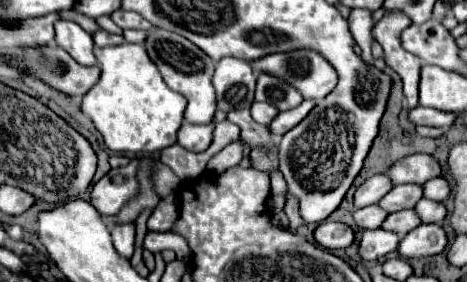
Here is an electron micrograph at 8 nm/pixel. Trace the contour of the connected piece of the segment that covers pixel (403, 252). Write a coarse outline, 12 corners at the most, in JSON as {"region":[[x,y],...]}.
{"region":[[418,225],[398,243],[404,259],[428,257],[446,247],[440,225]]}

